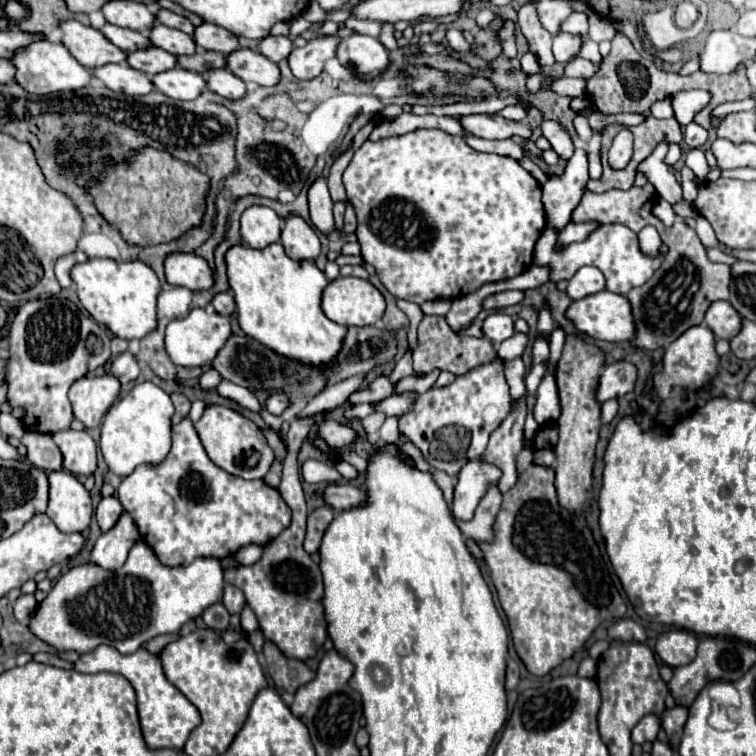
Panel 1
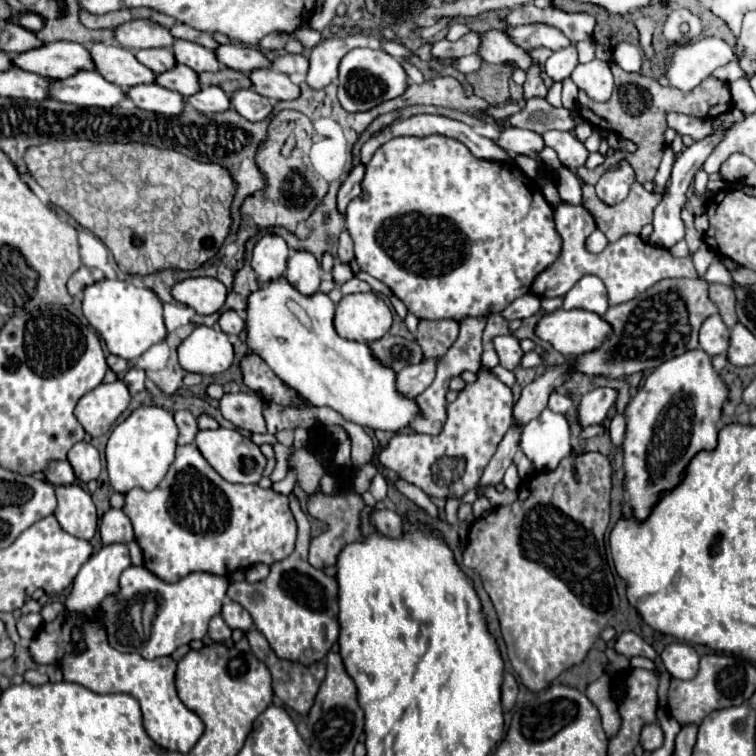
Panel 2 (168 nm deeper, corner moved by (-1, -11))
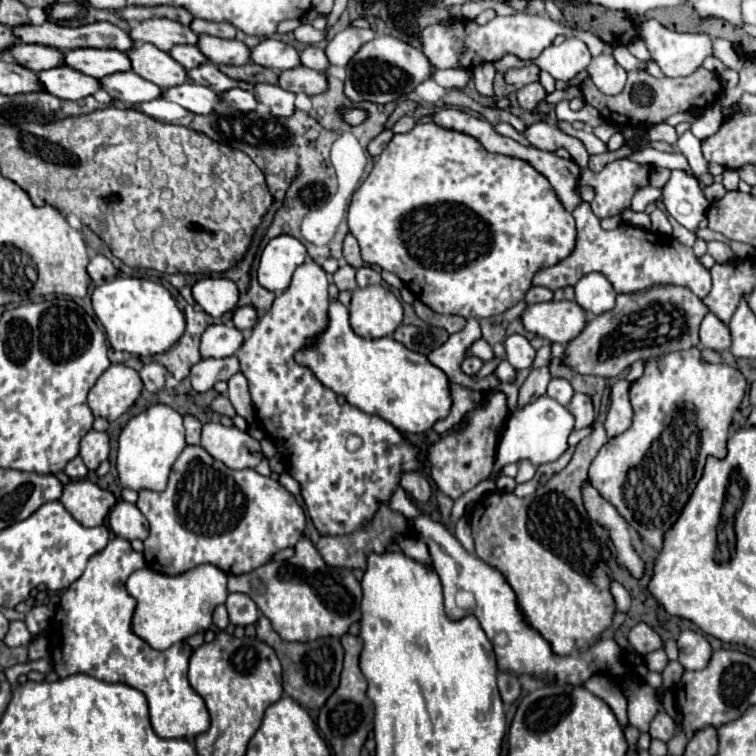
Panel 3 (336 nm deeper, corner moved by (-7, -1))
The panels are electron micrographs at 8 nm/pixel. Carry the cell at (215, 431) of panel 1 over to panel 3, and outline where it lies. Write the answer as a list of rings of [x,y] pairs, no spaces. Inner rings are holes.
[[[206,423],[200,445],[230,469],[254,469],[264,457],[260,441],[234,425]]]

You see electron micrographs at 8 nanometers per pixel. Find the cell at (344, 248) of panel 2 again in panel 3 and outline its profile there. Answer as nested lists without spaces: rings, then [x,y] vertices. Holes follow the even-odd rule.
[[[348,233],[348,235],[346,235],[346,239],[344,239],[344,259],[346,259],[346,263],[348,263],[348,265],[352,265],[354,269],[358,269],[358,267],[362,267],[362,265],[364,265],[362,257],[360,257],[358,241],[356,241],[356,237],[354,237],[352,233]]]

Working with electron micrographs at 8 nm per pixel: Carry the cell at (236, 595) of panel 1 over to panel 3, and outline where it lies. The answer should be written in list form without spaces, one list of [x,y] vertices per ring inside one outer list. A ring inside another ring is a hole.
[[[230,593],[226,599],[226,609],[230,615],[230,623],[232,625],[252,625],[258,621],[260,611],[254,605],[254,601],[250,597],[246,597],[244,593]]]

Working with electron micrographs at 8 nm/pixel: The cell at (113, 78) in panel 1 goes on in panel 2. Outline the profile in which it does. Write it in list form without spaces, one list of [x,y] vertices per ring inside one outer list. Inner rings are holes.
[[[158,83],[152,85],[136,85],[128,89],[128,97],[144,111],[160,113],[160,115],[182,115],[186,109],[184,95],[176,91],[168,91]]]

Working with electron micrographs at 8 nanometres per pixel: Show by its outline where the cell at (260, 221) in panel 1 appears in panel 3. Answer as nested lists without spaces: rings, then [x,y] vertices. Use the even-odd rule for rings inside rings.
[[[290,235],[274,237],[262,251],[258,281],[268,291],[284,291],[290,285],[294,269],[304,263],[306,247]]]

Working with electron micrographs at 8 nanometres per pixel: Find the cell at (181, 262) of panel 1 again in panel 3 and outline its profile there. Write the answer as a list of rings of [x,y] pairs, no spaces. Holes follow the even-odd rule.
[[[204,277],[194,283],[192,295],[196,303],[214,319],[232,311],[238,303],[238,287],[226,277]]]

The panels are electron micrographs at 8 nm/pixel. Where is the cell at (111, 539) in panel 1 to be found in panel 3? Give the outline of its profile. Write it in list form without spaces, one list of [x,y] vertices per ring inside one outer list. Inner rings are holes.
[[[114,537],[108,545],[90,557],[86,571],[80,579],[76,579],[60,597],[60,607],[54,617],[54,627],[50,631],[50,651],[54,659],[54,669],[60,677],[70,677],[76,673],[86,673],[90,677],[108,681],[108,683],[126,683],[138,691],[142,691],[148,699],[150,707],[150,723],[156,735],[160,737],[180,737],[186,741],[194,741],[196,735],[204,733],[210,727],[210,715],[202,701],[202,697],[190,687],[186,671],[190,659],[190,647],[184,643],[176,643],[164,653],[146,645],[140,637],[130,631],[130,617],[134,613],[134,597],[126,591],[126,577],[146,567],[144,555],[134,551],[130,541],[122,537]]]

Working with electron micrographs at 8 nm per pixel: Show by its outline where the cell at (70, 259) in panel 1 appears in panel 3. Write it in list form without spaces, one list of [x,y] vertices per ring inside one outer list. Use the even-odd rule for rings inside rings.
[[[96,255],[96,257],[92,257],[90,263],[88,263],[88,275],[90,275],[90,279],[94,281],[94,285],[102,285],[102,283],[114,279],[116,273],[118,273],[116,267],[114,267],[112,261],[106,259],[104,255]]]

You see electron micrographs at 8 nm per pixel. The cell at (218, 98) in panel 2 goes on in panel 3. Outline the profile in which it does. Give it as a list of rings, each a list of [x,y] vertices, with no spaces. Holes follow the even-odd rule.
[[[232,87],[224,93],[220,93],[220,99],[224,103],[230,103],[238,111],[250,111],[250,109],[256,109],[256,105],[258,105],[252,91],[246,91],[246,89],[240,89],[240,87]]]

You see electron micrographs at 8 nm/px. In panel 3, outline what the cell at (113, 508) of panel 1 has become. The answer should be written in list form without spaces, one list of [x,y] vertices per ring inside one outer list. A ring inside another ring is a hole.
[[[118,501],[108,515],[108,523],[110,523],[110,529],[122,539],[132,541],[132,539],[146,539],[148,537],[146,517],[132,503]]]

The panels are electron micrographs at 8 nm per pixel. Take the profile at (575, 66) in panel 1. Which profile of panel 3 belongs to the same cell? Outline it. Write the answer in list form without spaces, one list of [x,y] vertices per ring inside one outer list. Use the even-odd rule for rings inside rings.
[[[598,55],[586,67],[588,77],[604,95],[618,95],[626,83],[626,71],[614,61],[612,55]]]

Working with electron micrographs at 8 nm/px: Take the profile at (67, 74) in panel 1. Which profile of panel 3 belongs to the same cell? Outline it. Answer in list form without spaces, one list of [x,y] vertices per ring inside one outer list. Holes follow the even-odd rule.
[[[118,71],[112,75],[106,75],[100,81],[100,89],[106,91],[112,99],[118,99],[128,105],[146,103],[156,97],[160,97],[162,89],[142,77],[138,77],[134,71]]]

